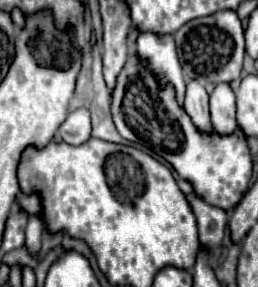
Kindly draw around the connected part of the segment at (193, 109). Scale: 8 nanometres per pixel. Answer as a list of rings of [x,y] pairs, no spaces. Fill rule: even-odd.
[[[197,80],[187,82],[187,92],[185,92],[185,102],[183,108],[187,114],[193,118],[195,126],[199,130],[211,130],[211,120],[209,120],[209,96],[205,92],[205,86]]]

